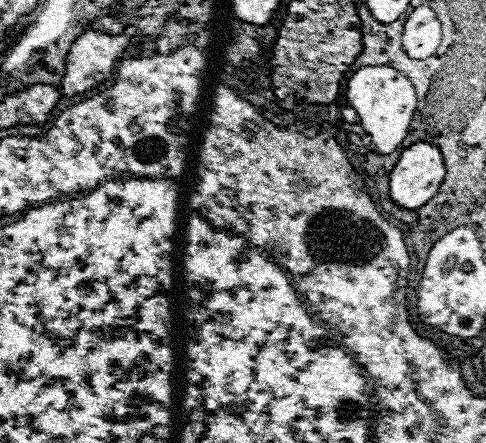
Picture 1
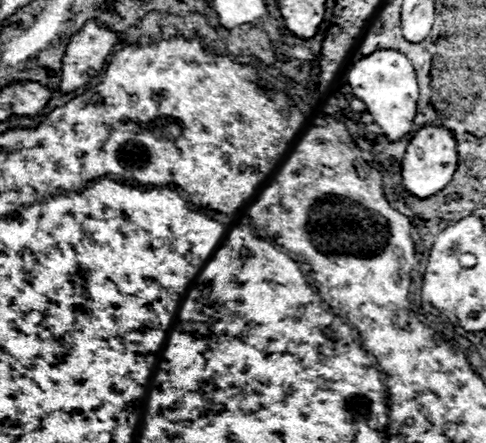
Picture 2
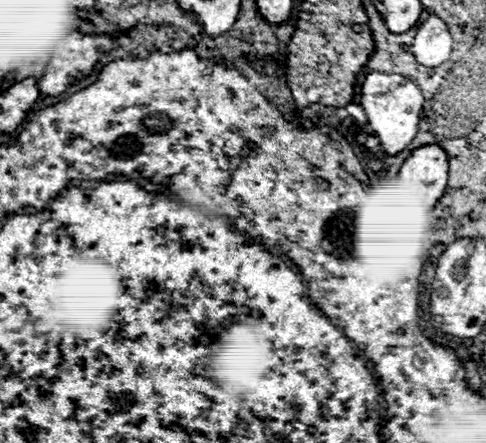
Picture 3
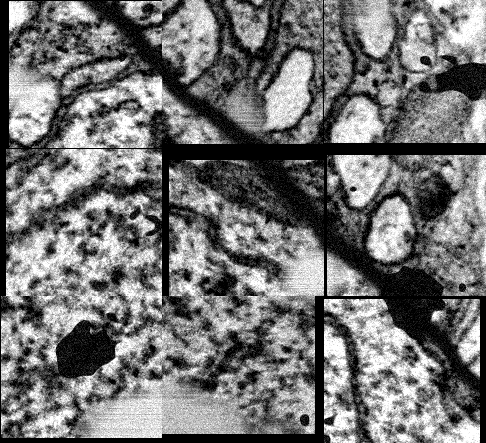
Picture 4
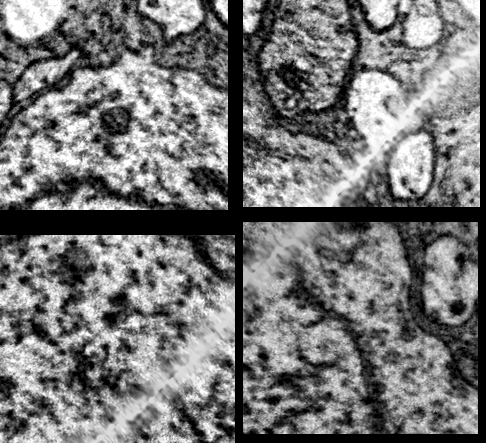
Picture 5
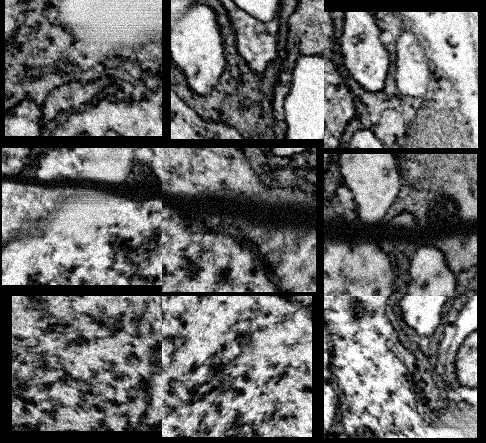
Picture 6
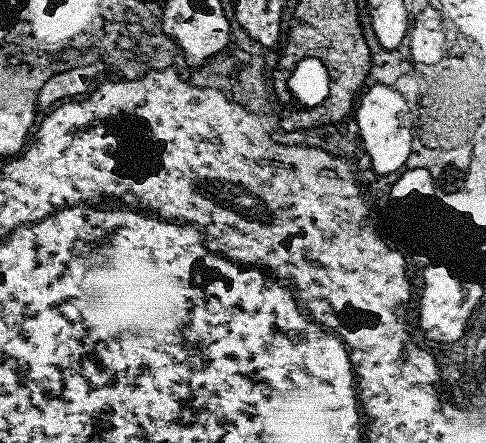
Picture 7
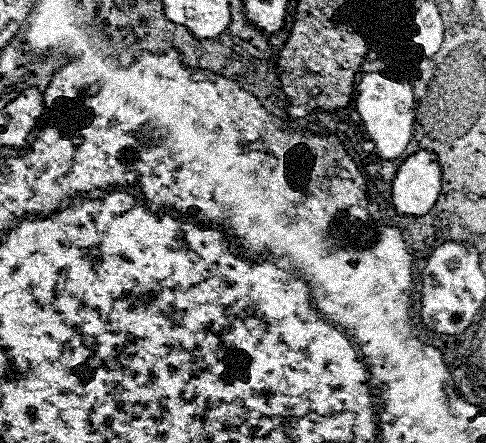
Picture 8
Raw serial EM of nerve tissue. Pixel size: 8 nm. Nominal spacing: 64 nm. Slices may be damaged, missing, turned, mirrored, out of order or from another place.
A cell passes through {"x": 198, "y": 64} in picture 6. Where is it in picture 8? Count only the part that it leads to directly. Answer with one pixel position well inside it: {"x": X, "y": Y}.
{"x": 207, "y": 13}

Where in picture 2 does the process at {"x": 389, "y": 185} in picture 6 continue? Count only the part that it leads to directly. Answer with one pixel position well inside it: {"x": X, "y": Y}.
{"x": 386, "y": 80}

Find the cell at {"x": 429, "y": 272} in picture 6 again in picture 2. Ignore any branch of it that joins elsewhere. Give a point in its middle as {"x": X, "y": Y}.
{"x": 466, "y": 297}

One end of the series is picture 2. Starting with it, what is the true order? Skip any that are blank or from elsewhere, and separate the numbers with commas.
2, 1, 3, 8, 5, 7, 4, 6

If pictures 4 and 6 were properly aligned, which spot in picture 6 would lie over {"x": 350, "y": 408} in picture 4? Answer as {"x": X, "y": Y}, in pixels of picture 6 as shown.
{"x": 333, "y": 390}

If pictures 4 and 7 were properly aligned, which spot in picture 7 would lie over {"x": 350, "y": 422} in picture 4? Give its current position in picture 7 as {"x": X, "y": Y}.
{"x": 347, "y": 438}

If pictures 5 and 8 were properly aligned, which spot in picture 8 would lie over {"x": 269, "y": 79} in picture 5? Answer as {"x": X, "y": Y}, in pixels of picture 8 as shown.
{"x": 283, "y": 83}

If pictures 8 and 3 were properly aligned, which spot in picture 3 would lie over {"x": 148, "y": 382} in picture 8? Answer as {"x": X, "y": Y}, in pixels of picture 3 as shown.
{"x": 143, "y": 377}

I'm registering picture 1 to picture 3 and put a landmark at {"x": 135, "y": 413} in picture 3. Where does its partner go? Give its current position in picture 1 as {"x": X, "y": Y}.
{"x": 160, "y": 416}

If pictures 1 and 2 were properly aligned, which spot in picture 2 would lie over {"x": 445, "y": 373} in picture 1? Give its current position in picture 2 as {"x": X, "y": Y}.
{"x": 451, "y": 367}

